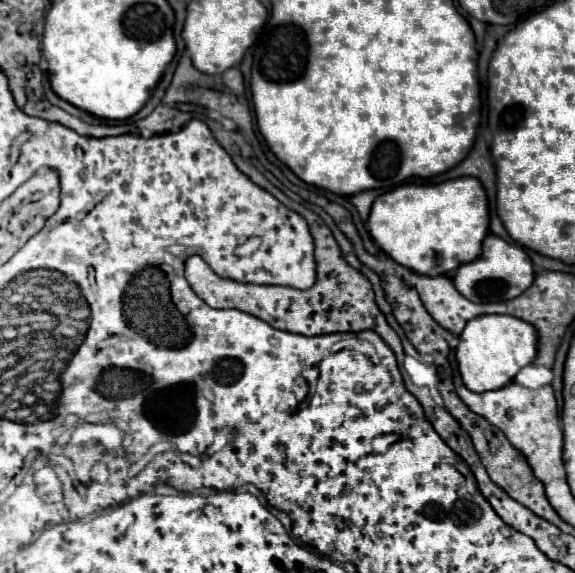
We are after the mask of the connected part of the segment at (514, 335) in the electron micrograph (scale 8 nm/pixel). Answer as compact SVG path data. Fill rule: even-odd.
M484 314L474 320L470 320L460 334L460 344L456 348L456 360L460 376L468 390L472 392L486 392L504 388L504 384L510 384L514 376L536 358L536 328L532 324L508 316L508 314Z

